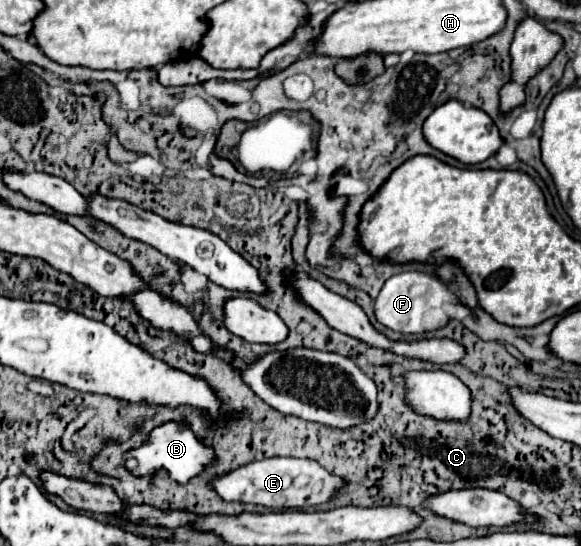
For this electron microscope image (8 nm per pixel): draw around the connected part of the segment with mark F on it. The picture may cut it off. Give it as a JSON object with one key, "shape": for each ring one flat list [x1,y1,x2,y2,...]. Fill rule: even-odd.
{"shape":[[402,272,392,278,388,278,376,296,374,314,380,324,394,332,402,334,424,334,444,328,450,318,444,312,444,304,458,304,462,302,458,296,458,290,452,288,448,282,442,282,426,272]]}

